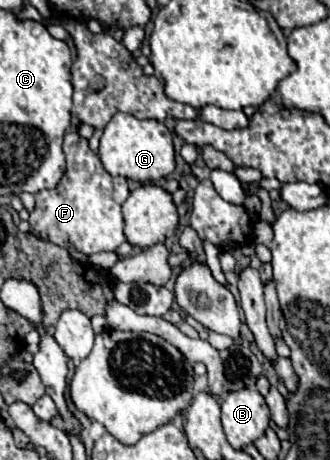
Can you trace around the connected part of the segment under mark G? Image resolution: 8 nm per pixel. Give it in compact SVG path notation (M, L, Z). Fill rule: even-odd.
M124 112L114 114L112 120L106 124L104 134L100 138L98 156L102 166L112 176L124 176L142 184L166 178L176 168L172 132L158 120L138 120L132 114Z

